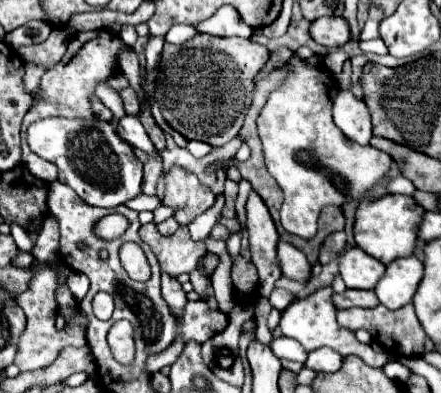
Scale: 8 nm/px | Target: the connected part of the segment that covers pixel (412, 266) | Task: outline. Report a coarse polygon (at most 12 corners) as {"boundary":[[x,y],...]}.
{"boundary":[[393,260],[375,286],[391,310],[411,304],[421,284],[423,262]]}

